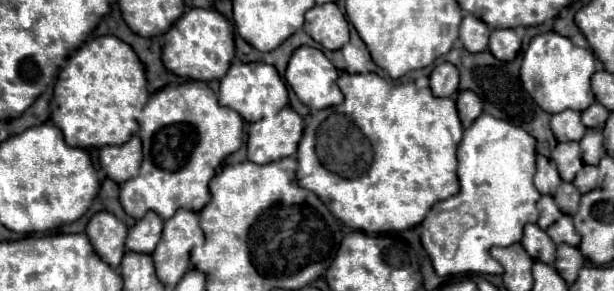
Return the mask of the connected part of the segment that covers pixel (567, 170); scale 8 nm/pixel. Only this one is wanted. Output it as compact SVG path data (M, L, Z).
M558 143L558 147L552 153L552 161L556 163L560 177L564 181L572 181L584 165L582 157L580 157L578 143Z

